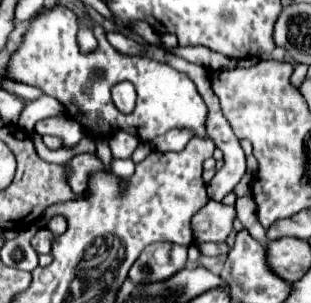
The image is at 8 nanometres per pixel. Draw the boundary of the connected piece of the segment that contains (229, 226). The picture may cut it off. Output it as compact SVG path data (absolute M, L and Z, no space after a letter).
M209 200L207 206L193 216L193 236L197 242L225 242L233 232L235 218L235 206Z

